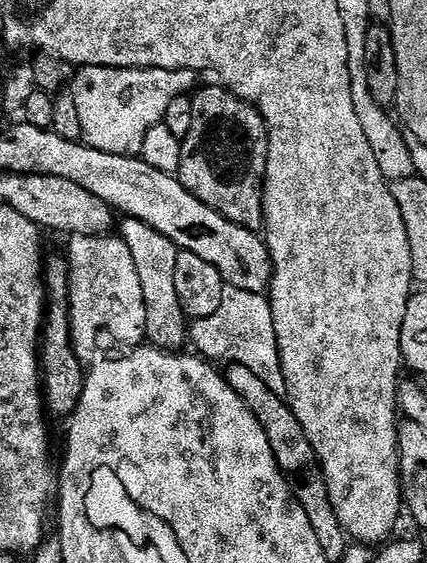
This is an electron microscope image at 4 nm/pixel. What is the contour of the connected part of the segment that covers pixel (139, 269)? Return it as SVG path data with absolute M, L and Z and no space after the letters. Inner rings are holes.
M129 218L121 221L120 239L132 250L132 262L136 265L136 274L140 277L140 291L144 293L146 311L146 340L155 348L167 354L178 354L186 344L188 321L176 295L176 258L180 251L160 230L152 230L139 220Z

